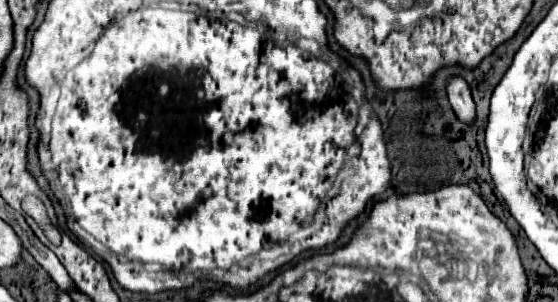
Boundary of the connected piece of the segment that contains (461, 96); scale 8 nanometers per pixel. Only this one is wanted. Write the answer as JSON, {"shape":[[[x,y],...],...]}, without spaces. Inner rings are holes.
{"shape":[[[452,76],[446,80],[446,94],[448,94],[450,106],[456,112],[456,116],[462,122],[472,122],[474,120],[474,100],[470,94],[470,84],[460,76]]]}

